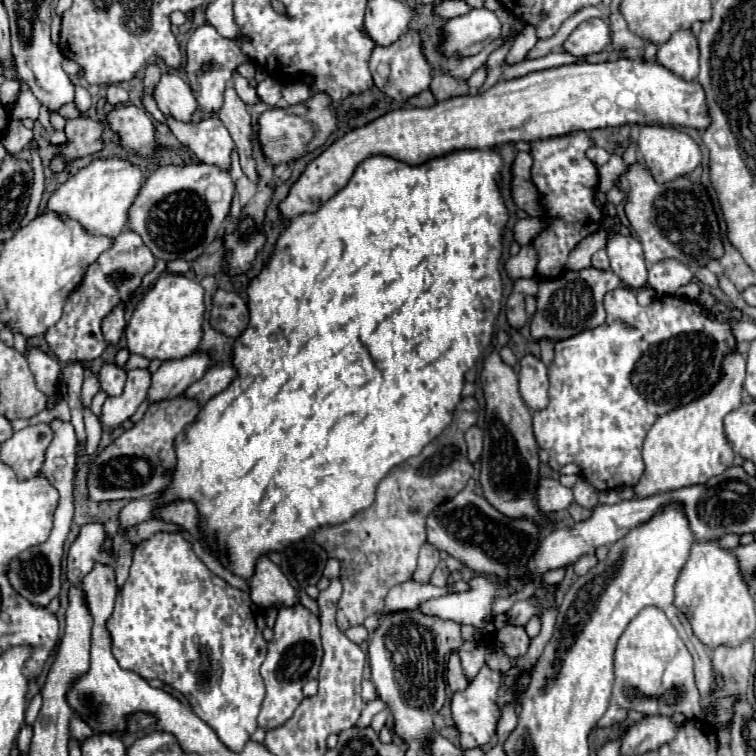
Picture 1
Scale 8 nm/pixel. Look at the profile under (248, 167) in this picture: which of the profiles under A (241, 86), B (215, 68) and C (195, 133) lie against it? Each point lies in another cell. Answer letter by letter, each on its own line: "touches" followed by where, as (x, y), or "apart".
A: touches (238, 96)
B: touches (223, 98)
C: touches (227, 130)

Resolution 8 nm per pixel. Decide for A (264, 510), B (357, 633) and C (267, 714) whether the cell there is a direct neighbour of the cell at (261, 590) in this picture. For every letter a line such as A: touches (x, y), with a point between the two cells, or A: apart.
A: touches (254, 565)
B: apart
C: touches (289, 605)

